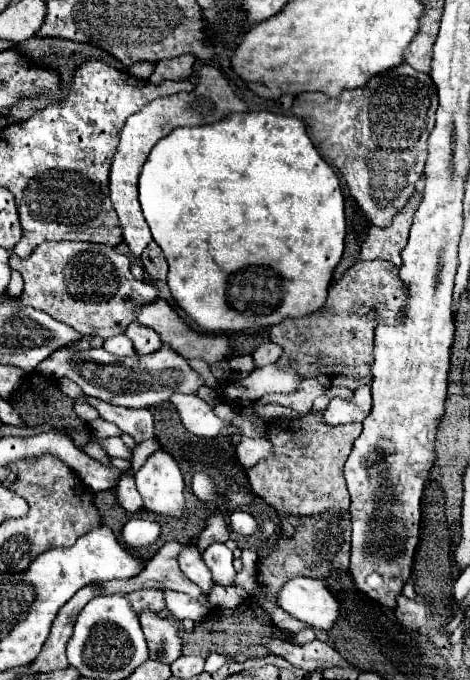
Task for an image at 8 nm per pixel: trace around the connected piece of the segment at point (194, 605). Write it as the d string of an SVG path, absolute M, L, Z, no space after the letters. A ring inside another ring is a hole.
M161 588L161 590L165 592L165 604L167 604L167 608L169 608L179 620L189 618L189 620L193 620L193 622L199 622L199 620L203 620L205 614L209 612L205 606L201 606L201 604L199 604L195 598L191 598L191 596L185 596L185 594L173 592L173 590L165 590L165 588Z

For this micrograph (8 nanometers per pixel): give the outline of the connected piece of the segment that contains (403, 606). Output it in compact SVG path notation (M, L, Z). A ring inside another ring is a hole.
M403 594L397 598L397 608L395 608L397 620L411 630L419 630L427 622L427 608L423 602L409 600Z

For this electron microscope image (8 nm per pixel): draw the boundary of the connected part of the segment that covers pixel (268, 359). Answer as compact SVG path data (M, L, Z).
M265 342L261 344L255 352L253 352L253 360L257 366L267 366L267 364L275 364L281 356L281 348L273 342Z

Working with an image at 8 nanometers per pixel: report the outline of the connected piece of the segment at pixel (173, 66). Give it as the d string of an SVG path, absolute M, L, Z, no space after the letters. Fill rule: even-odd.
M177 56L171 60L159 62L159 66L155 66L149 82L159 84L165 80L185 80L193 74L193 66L195 66L193 56Z

